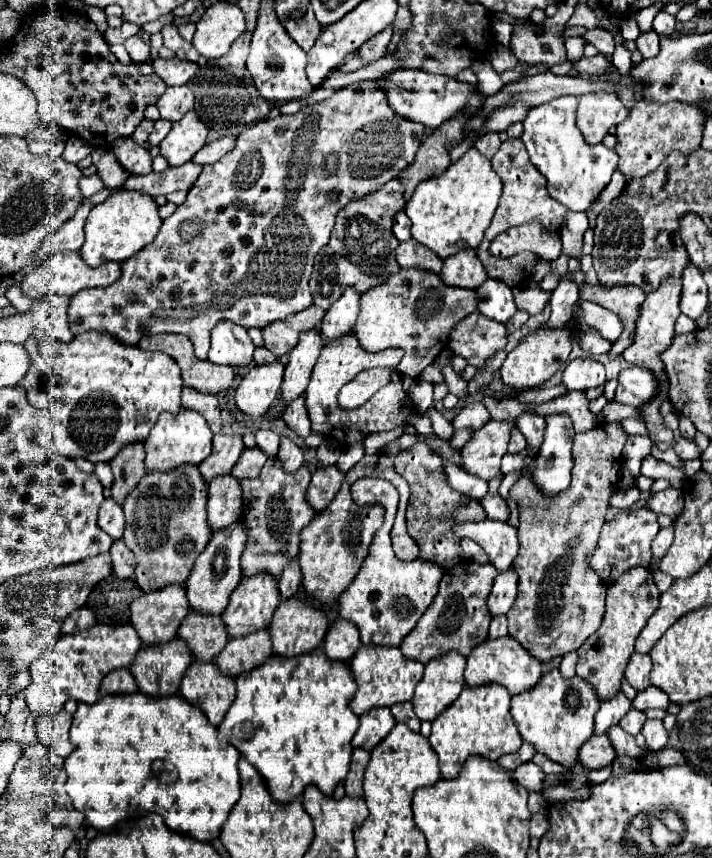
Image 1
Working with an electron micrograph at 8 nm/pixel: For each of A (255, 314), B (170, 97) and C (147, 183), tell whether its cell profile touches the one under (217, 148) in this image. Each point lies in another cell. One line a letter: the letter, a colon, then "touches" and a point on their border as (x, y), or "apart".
A: touches (224, 155)
B: apart
C: touches (197, 163)

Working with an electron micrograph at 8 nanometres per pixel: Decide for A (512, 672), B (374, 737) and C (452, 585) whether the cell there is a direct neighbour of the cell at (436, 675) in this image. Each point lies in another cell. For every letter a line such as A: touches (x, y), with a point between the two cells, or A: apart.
A: touches (464, 670)
B: apart
C: touches (446, 653)

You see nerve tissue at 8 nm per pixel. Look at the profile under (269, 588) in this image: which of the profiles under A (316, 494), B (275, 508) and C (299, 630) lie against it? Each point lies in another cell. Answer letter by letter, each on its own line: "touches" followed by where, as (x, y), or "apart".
A: apart
B: touches (259, 572)
C: touches (274, 611)

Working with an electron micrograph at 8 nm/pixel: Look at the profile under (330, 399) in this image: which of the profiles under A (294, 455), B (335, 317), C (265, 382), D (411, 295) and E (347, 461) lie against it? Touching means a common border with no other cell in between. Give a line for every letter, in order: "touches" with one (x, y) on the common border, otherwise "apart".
A: apart
B: touches (339, 336)
C: apart
D: touches (381, 350)
E: touches (352, 443)

